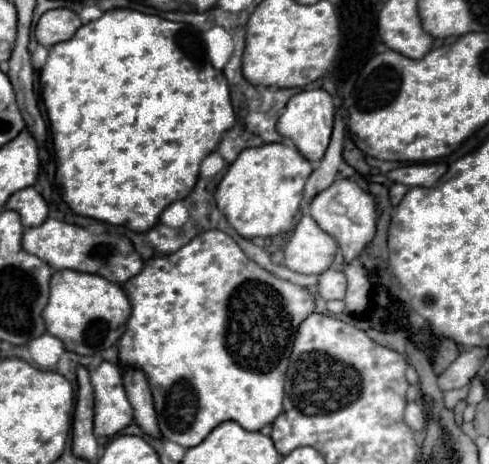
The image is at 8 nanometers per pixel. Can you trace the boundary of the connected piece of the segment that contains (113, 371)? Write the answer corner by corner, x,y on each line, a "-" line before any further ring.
102,361
100,367
90,371
94,387
94,435
114,437
132,423
134,411
124,391
122,373
116,363

